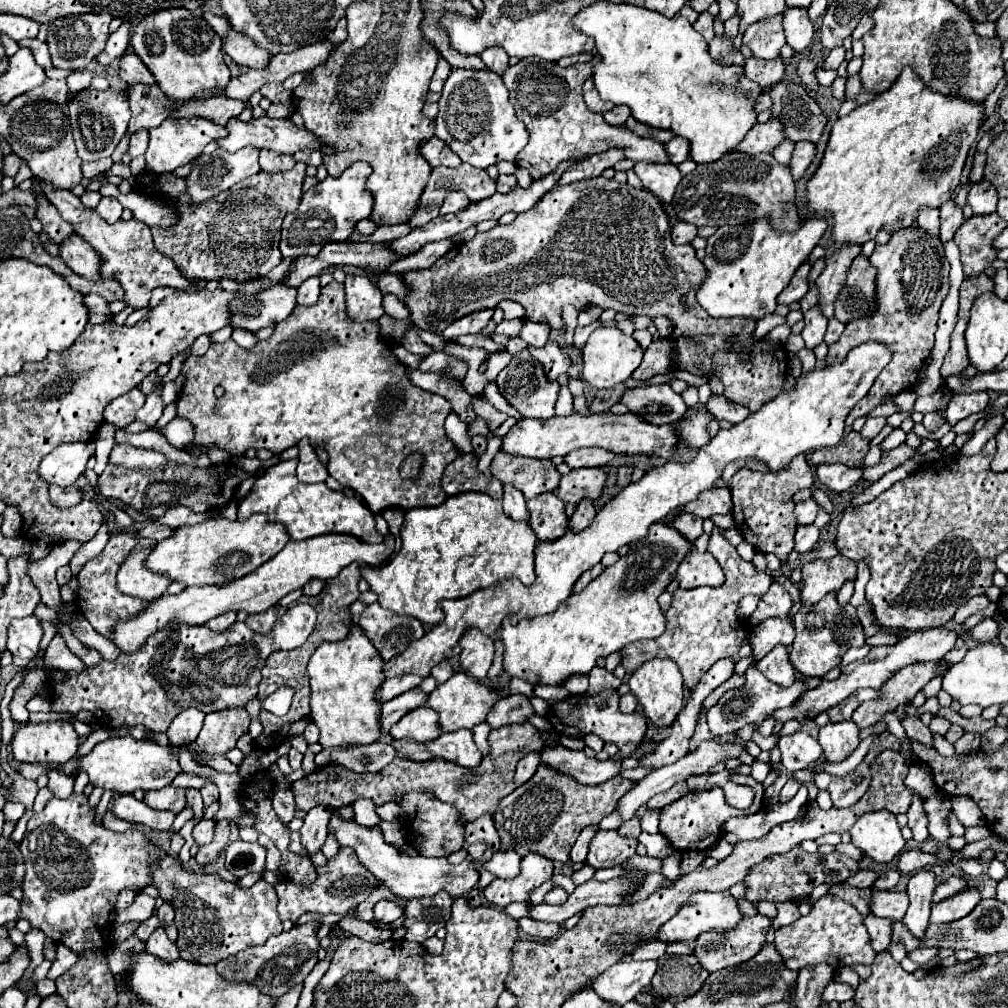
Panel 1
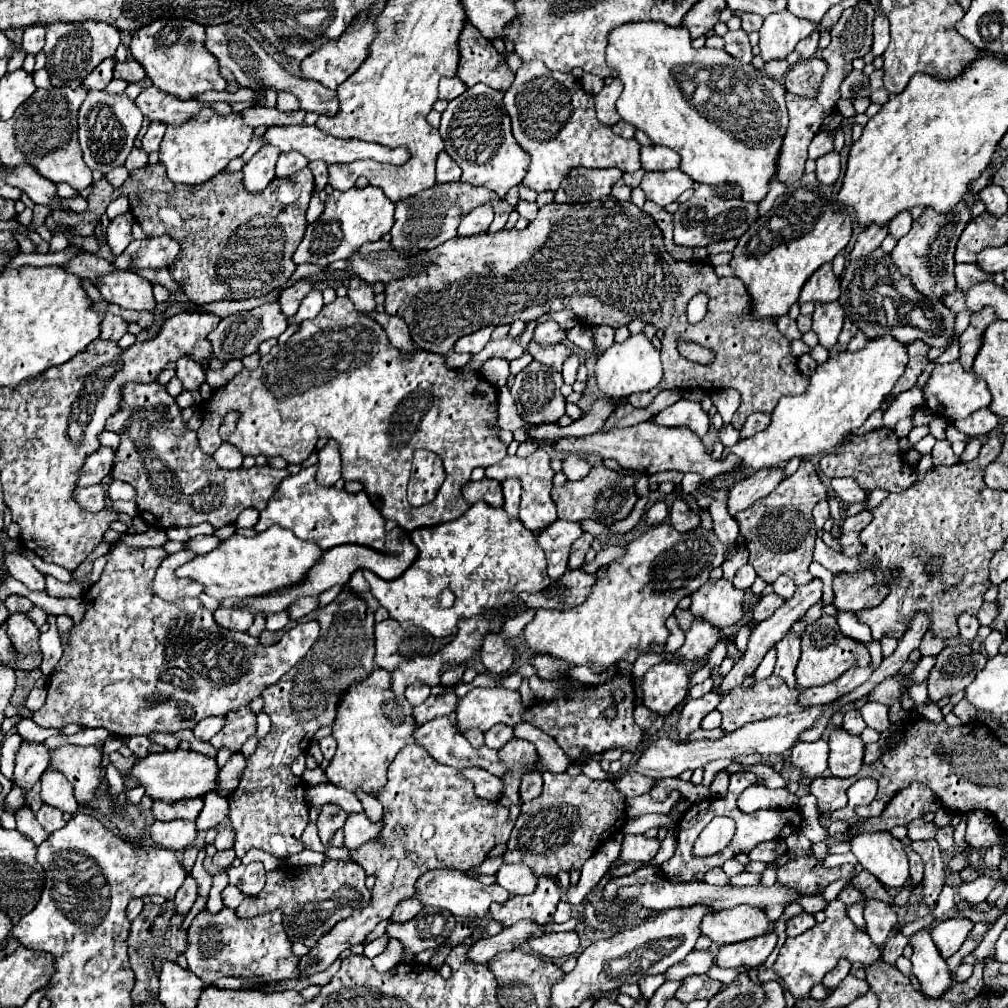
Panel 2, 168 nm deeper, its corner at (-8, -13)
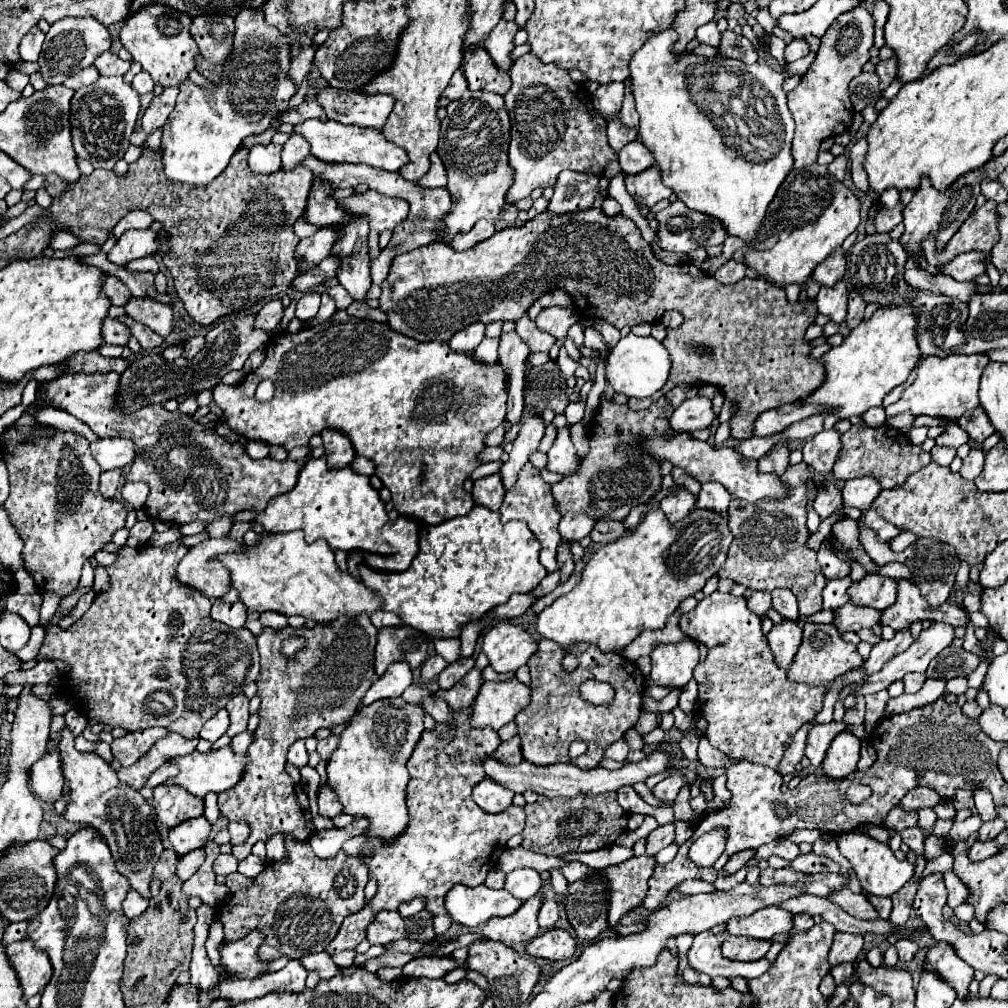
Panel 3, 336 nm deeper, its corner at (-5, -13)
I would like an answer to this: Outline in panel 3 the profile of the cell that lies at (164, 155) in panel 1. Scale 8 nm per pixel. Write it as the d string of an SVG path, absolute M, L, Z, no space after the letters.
M260 9L240 11L234 23L236 23L236 33L234 33L232 55L228 55L228 59L224 61L224 71L218 83L214 85L214 89L206 91L196 83L192 83L190 79L180 83L180 95L176 99L176 107L162 129L164 175L172 181L190 183L190 185L208 185L228 167L228 161L234 155L234 151L240 147L242 139L252 133L262 133L270 125L270 121L288 107L290 97L296 95L296 83L292 83L288 75L292 61L290 55L292 41L286 35L282 35L274 25L268 25Z

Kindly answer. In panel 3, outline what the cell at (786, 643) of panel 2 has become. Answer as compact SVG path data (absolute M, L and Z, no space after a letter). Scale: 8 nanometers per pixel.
M782 621L772 627L768 633L770 649L774 651L776 663L782 669L788 669L802 641L802 623L800 621Z

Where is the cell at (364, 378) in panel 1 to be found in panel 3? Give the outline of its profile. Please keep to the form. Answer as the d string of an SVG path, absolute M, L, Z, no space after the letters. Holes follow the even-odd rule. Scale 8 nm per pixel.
M336 311L322 325L304 327L298 333L280 333L280 341L274 341L272 345L268 345L264 363L258 369L254 369L252 373L248 373L240 385L218 383L214 387L214 401L222 409L222 413L226 417L226 423L238 435L242 435L246 439L260 439L260 441L270 443L270 445L284 445L284 449L290 451L290 449L294 449L298 445L308 445L310 437L320 433L326 427L344 431L350 437L350 441L352 441L352 445L356 449L356 455L368 457L368 459L372 459L376 463L376 475L382 479L384 487L390 489L392 501L394 501L394 507L398 509L398 513L406 515L406 517L414 517L416 521L424 521L426 525L440 525L440 523L444 523L448 519L454 519L454 517L460 517L460 515L468 515L470 509L474 507L474 499L472 499L472 495L468 495L462 489L462 483L468 477L468 473L474 471L480 465L478 453L486 447L484 441L482 441L484 435L490 433L494 427L498 427L506 419L506 399L508 399L508 373L502 369L500 361L496 361L492 367L488 367L486 363L474 359L472 355L464 355L464 353L452 351L448 347L448 343L436 343L436 341L420 343L420 341L414 341L414 339L410 339L406 335L400 335L400 333L392 331L388 323L356 319L356 317L350 317L346 311ZM262 379L274 381L274 387L276 387L276 395L268 403L260 403L254 397L256 385Z

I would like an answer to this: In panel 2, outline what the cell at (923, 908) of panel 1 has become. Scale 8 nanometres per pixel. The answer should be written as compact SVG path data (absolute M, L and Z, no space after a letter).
M919 929L909 935L909 945L913 947L913 975L921 981L921 991L927 997L941 997L941 993L951 985L951 973L945 959L939 955L929 929Z

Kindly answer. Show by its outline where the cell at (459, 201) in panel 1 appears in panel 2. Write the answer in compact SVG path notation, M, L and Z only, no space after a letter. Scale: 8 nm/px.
M481 205L481 207L473 209L469 215L465 215L461 219L457 233L461 237L471 237L471 235L485 233L487 227L491 225L491 221L493 221L493 209L491 209L491 205Z

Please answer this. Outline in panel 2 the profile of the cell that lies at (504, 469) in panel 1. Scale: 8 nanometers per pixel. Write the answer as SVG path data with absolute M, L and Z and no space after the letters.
M537 449L533 455L521 459L521 457L505 457L503 461L491 465L485 469L485 475L491 479L509 479L515 477L521 481L523 485L523 493L521 493L521 507L519 507L519 521L533 533L541 531L543 527L547 527L551 521L557 519L557 509L555 509L555 501L551 499L551 487L553 487L553 469L549 463L549 453L543 449Z

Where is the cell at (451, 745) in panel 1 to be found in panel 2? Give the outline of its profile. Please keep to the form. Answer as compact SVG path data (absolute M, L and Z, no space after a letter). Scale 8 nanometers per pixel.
M465 767L461 773L463 773L463 777L467 777L469 781L473 781L475 793L477 793L481 799L497 801L497 799L501 797L503 783L501 783L499 777L493 777L489 771L483 771L483 769L479 769L479 767Z

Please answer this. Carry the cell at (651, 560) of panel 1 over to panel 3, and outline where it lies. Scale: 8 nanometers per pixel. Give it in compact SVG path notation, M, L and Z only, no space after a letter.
M694 507L694 509L690 511L690 515L686 515L686 519L680 519L678 523L672 523L672 525L670 525L670 521L666 519L664 511L660 511L660 509L650 509L650 511L644 515L644 519L640 521L640 525L638 525L630 535L624 535L624 537L620 537L618 541L600 547L600 549L590 557L590 561L588 561L588 563L584 565L584 569L582 569L582 577L580 577L580 581L576 583L576 587L574 587L570 593L558 597L550 607L546 607L546 609L540 613L540 621L536 621L536 631L538 631L538 635L542 635L542 637L546 637L546 639L552 639L552 641L556 641L558 645L570 645L570 643L574 643L574 641L586 641L586 643L596 643L596 645L600 647L600 651L604 651L604 653L616 651L616 649L624 649L624 647L630 645L642 631L646 631L646 629L662 629L662 627L666 625L668 617L678 609L678 605L680 605L686 597L692 597L694 593L698 593L698 591L704 587L704 583L706 583L710 577L716 575L716 571L720 569L720 565L726 561L728 547L730 547L732 539L734 539L734 537L732 537L732 533L730 533L730 529L728 529L728 517L716 515L716 511L708 511L708 509Z

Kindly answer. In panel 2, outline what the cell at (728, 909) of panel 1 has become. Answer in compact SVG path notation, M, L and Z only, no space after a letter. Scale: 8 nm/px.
M739 905L733 909L711 911L701 923L701 935L709 937L713 943L729 945L767 933L767 925L769 919L759 907Z

